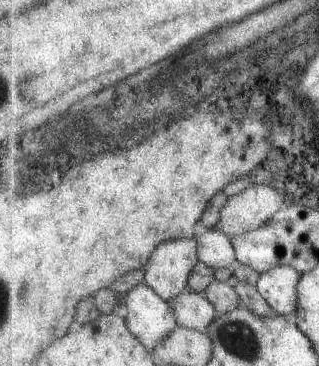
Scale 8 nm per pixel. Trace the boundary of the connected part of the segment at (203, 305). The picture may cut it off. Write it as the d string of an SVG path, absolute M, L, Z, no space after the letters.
M193 290L183 291L168 303L181 327L203 332L207 332L214 319L221 314L204 294Z

